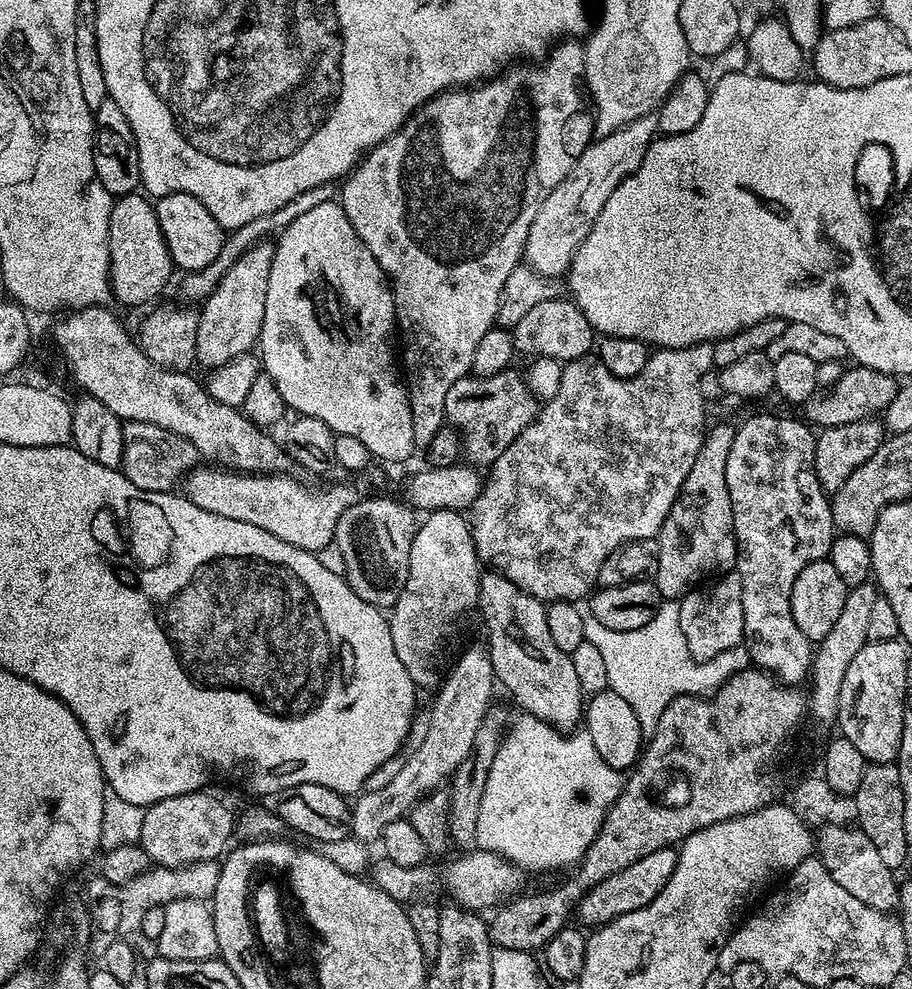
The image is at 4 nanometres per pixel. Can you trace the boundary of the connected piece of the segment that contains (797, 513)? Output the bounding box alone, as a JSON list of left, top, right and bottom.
[726,416,834,686]

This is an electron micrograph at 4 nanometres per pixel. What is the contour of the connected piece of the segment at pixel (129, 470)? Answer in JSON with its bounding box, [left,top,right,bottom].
[120,420,201,492]

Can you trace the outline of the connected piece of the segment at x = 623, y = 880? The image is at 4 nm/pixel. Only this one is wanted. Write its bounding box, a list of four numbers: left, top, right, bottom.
[574,847,676,930]

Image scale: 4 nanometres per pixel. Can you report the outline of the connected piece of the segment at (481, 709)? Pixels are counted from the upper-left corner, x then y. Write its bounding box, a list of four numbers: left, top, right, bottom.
[350,647,492,846]

